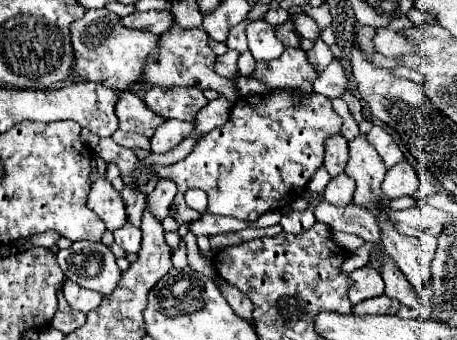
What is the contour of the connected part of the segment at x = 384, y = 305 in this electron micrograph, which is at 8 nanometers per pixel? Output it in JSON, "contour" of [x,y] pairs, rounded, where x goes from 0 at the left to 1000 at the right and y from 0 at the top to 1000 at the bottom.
{"contour":[[[845,865],[796,882],[775,900],[775,924],[867,924],[875,912],[875,888],[849,876]]]}

